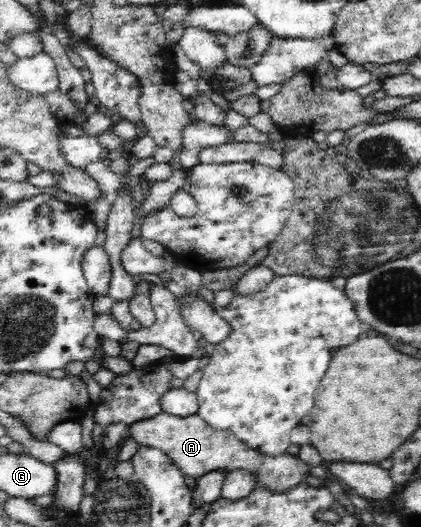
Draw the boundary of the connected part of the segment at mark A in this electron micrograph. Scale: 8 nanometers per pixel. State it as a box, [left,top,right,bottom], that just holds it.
[127,411,311,493]

